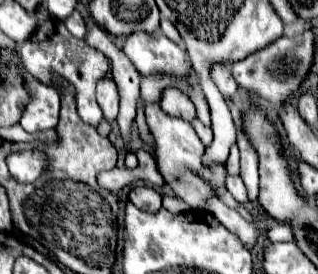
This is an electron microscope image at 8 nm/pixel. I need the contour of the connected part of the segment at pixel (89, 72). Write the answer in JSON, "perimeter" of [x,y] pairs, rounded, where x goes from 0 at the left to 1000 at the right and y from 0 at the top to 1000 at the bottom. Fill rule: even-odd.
{"perimeter":[[[157,62],[157,77],[132,77],[132,91],[119,91],[119,106],[57,172],[57,193],[69,201],[82,259],[101,266],[101,281],[113,296],[132,296],[138,310],[164,318],[164,259],[170,259],[208,303],[220,303],[233,318],[239,398],[264,449],[302,464],[321,442],[321,405],[308,398],[296,325],[302,325],[308,288],[321,288],[340,266],[346,230],[308,179],[283,172],[264,142],[239,142],[233,128],[214,120],[214,106],[201,99],[201,84],[189,69]]]}

